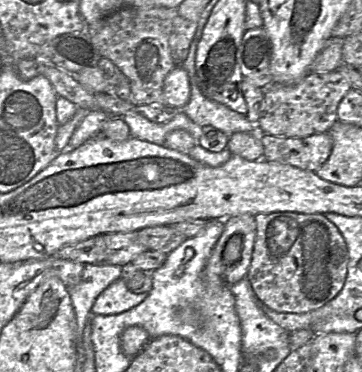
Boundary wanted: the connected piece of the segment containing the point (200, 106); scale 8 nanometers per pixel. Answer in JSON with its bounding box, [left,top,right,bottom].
[180,86,259,137]

